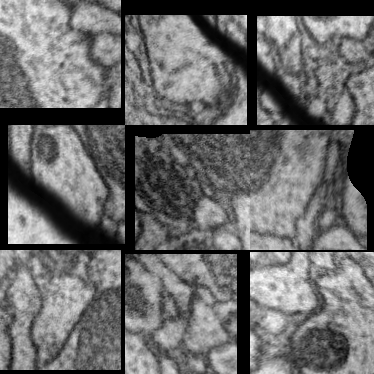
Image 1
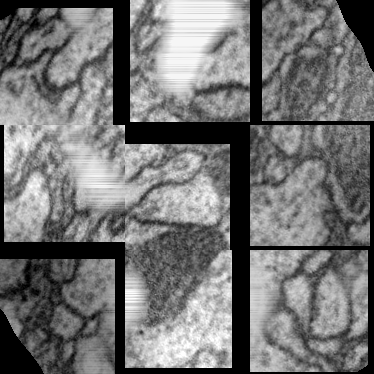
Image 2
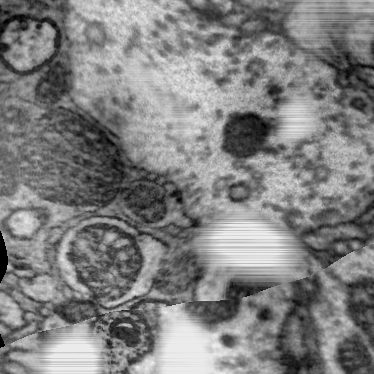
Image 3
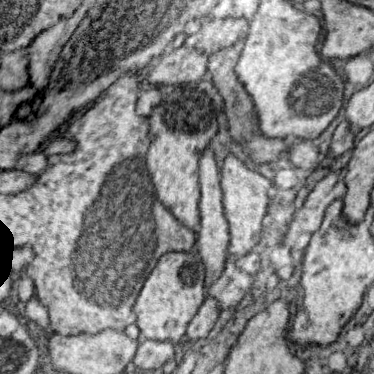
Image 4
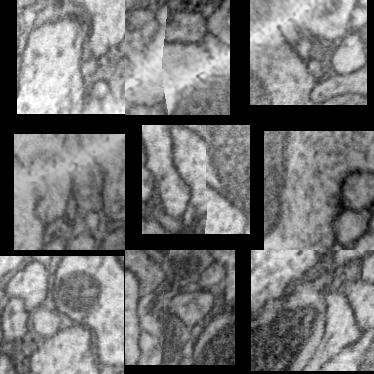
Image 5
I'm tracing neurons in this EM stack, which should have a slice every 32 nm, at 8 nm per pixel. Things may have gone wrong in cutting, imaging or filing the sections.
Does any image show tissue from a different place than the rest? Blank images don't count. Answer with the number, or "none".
3

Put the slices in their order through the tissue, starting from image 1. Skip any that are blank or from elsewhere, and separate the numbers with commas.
1, 2, 5, 4

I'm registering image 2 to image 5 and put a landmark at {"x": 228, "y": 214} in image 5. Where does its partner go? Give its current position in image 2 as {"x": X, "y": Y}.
{"x": 196, "y": 217}

